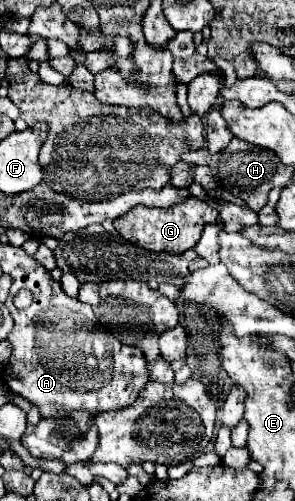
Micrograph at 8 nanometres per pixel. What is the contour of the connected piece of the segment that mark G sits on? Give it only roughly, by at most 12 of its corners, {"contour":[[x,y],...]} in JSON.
{"contour":[[190,198],[170,208],[138,204],[114,228],[144,250],[194,248],[218,212]]}

